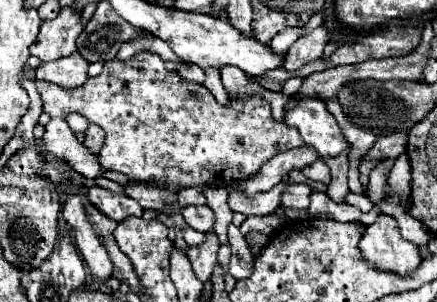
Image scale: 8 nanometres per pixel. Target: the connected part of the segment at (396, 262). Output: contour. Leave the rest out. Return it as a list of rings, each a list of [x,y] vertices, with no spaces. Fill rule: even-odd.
[[[381,215],[367,227],[367,233],[359,241],[359,249],[369,265],[379,271],[411,275],[421,263],[419,247],[399,235],[397,221],[389,215]]]

